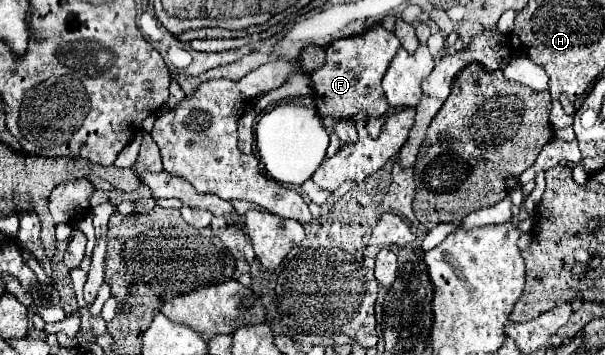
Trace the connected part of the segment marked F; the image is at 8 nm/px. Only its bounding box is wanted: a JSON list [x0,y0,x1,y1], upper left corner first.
[309,25,399,119]

